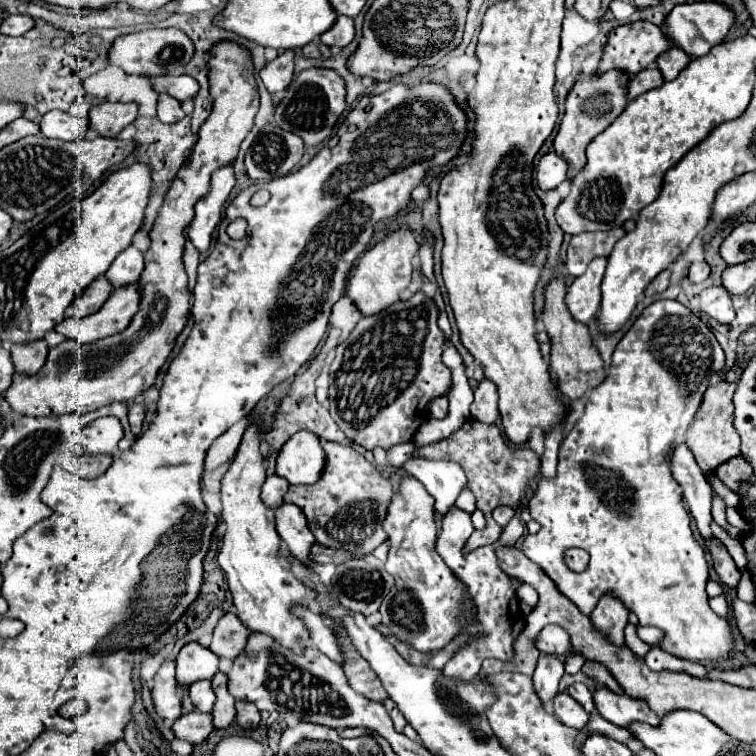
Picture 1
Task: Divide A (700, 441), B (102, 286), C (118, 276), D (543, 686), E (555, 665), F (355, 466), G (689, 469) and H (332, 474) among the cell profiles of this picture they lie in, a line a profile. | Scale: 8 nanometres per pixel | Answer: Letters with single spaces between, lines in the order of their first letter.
A
B
C
D E
F H
G

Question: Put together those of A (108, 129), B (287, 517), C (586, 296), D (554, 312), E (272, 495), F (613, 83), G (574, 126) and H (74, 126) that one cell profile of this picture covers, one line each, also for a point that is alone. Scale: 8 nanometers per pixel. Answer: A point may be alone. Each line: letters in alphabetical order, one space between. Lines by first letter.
A
B
C
D
E
F G
H

